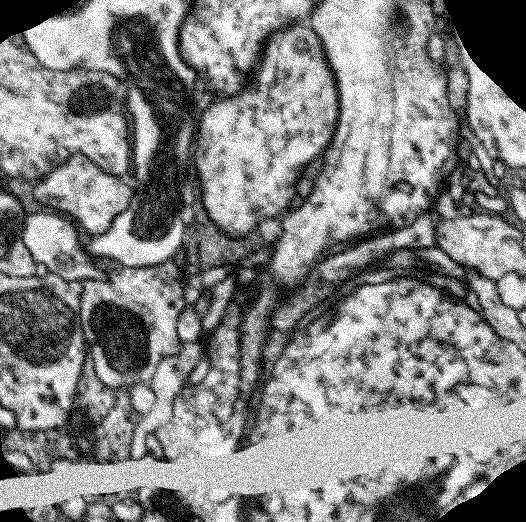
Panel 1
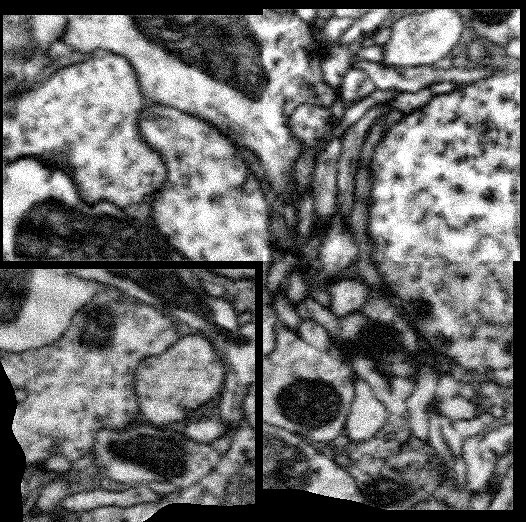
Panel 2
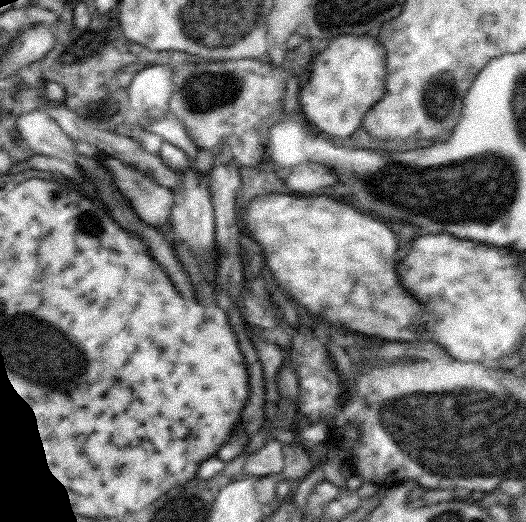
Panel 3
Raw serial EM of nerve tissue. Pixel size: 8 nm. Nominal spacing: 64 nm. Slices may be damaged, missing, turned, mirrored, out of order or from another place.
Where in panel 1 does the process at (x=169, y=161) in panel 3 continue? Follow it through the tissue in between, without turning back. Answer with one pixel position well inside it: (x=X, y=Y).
(x=188, y=328)

